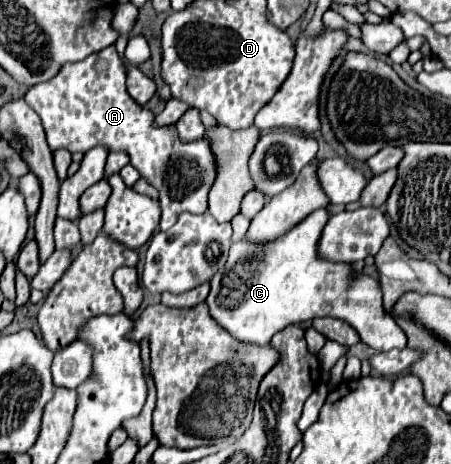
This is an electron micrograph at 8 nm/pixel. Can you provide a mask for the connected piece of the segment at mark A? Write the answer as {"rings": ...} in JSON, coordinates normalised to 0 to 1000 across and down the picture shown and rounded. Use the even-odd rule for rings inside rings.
{"rings":[[[244,95],[222,112],[200,116],[182,134],[142,138],[129,159],[102,177],[67,185],[53,203],[62,228],[89,250],[93,272],[106,293],[106,315],[115,323],[146,319],[151,328],[195,328],[208,315],[235,315],[244,328],[279,328],[288,336],[288,353],[355,414],[355,496],[373,496],[386,487],[399,457],[448,461],[461,453],[461,414],[479,388],[479,336],[470,328],[470,310],[461,297],[439,297],[426,306],[399,302],[390,272],[346,272],[346,250],[337,237],[310,228],[279,194],[279,142],[262,121],[257,103]]]}

